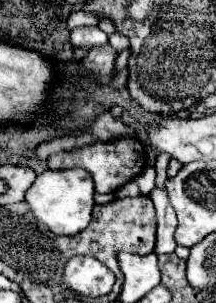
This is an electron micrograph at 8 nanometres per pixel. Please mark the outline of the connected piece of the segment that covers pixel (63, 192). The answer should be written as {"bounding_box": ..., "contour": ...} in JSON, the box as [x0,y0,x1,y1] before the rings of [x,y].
{"bounding_box":[25,169,93,237],"contour":[[[47,169],[45,173],[37,175],[35,183],[29,187],[25,195],[25,201],[29,203],[35,219],[47,225],[51,233],[71,237],[89,225],[93,211],[93,193],[93,179],[85,169]]]}

